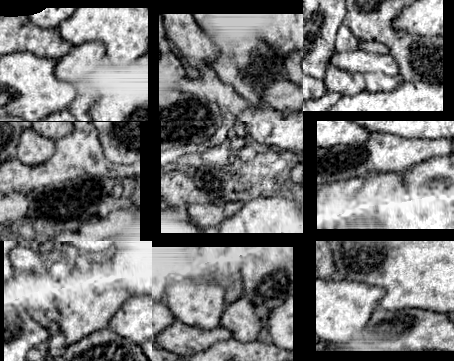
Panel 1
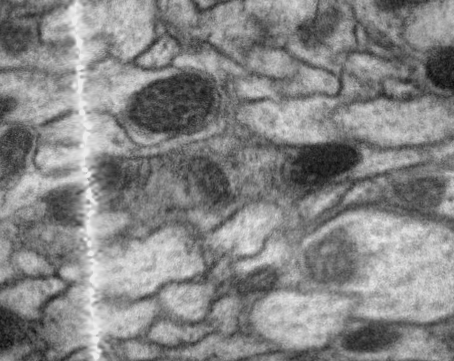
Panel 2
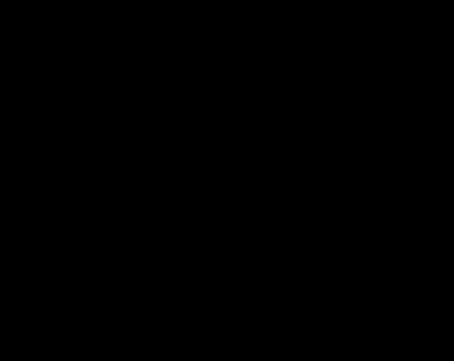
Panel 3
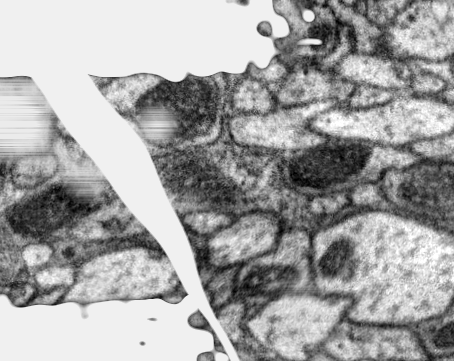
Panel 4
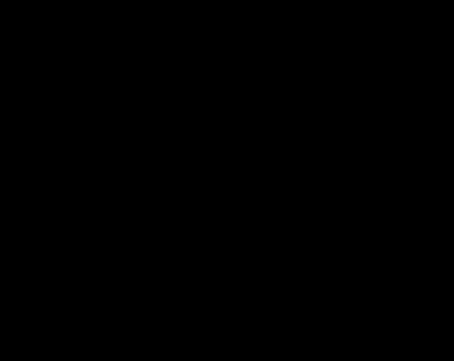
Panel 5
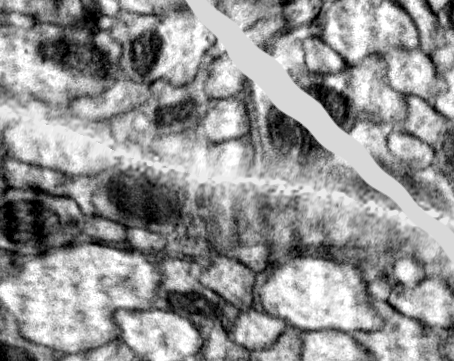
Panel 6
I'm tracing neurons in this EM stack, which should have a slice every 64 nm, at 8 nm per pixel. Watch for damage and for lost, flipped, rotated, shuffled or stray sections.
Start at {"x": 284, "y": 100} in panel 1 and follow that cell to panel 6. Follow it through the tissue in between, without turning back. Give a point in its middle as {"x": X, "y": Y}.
{"x": 224, "y": 79}

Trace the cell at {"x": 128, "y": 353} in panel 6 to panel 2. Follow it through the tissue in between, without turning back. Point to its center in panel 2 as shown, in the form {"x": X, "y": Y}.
{"x": 369, "y": 342}

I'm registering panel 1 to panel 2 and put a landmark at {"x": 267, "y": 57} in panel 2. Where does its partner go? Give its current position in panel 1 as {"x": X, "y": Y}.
{"x": 270, "y": 89}

